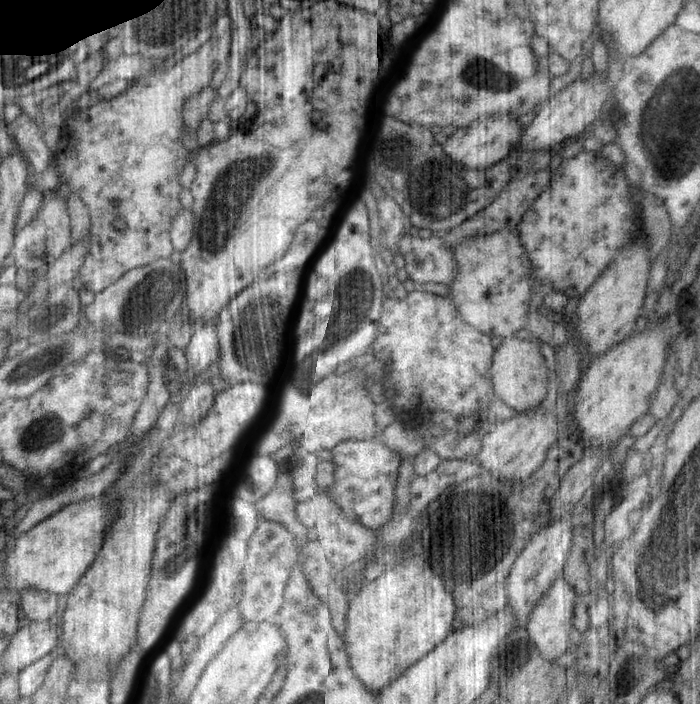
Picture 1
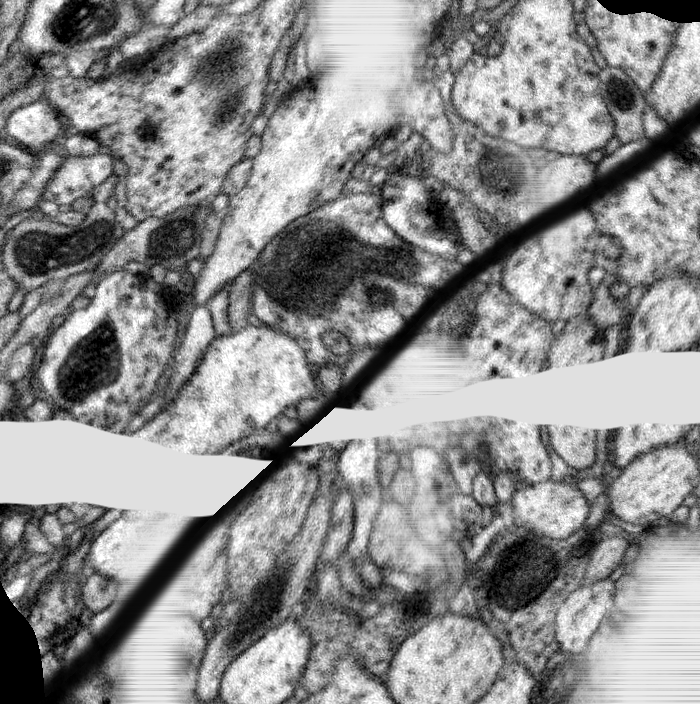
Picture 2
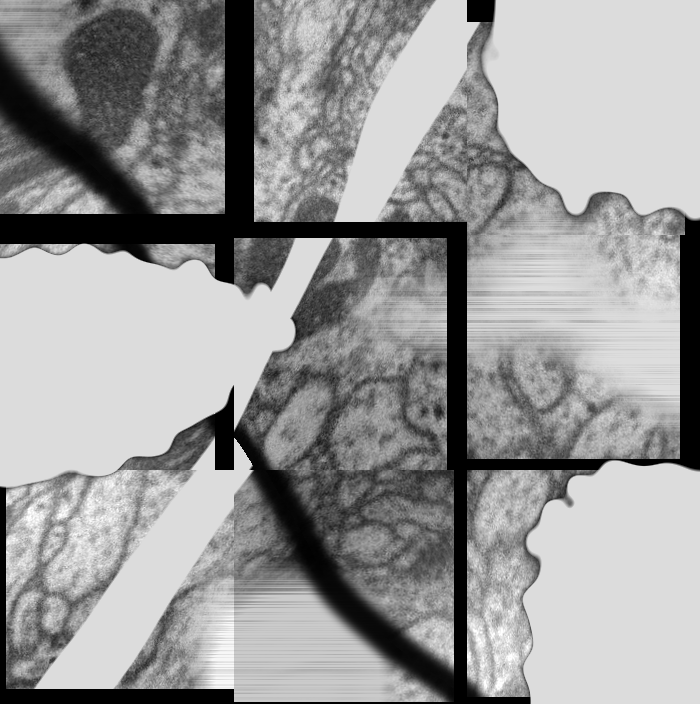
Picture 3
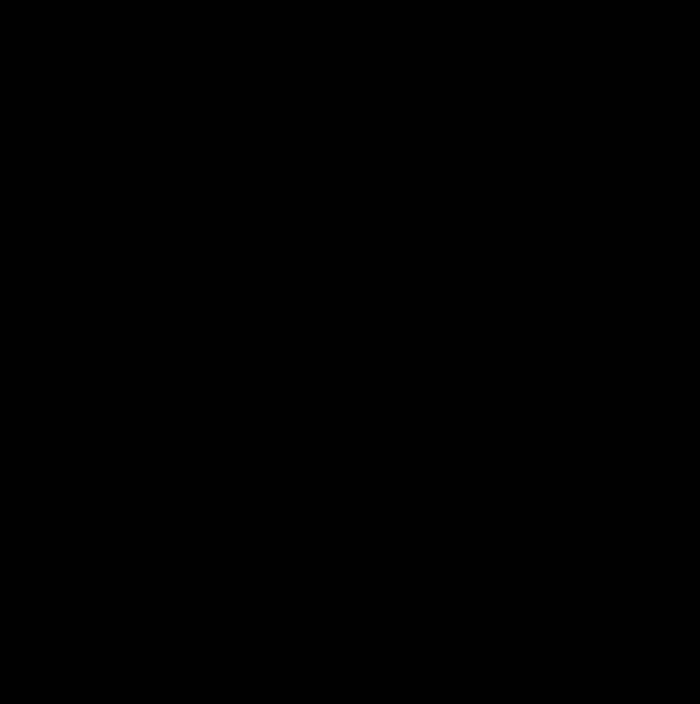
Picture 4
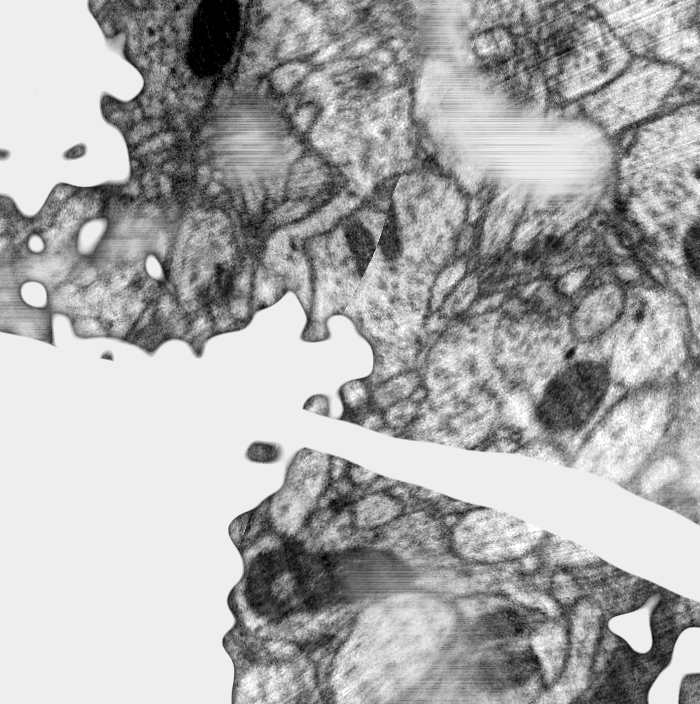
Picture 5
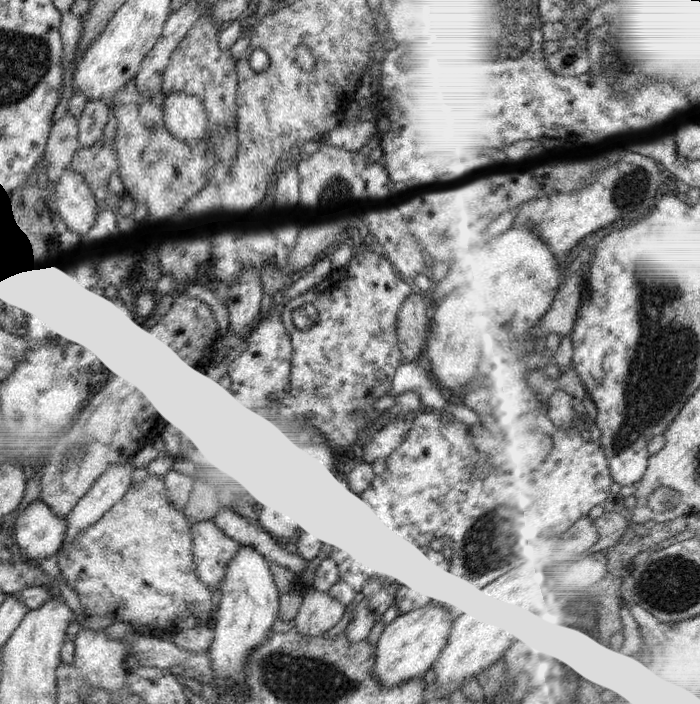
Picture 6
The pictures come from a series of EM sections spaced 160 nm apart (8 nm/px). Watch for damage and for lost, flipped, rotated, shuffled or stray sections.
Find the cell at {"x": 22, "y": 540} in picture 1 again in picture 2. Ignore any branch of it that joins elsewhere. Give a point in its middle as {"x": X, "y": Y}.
{"x": 247, "y": 375}

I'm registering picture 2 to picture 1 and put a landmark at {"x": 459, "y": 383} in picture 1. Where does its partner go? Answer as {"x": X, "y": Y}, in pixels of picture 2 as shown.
{"x": 520, "y": 370}

